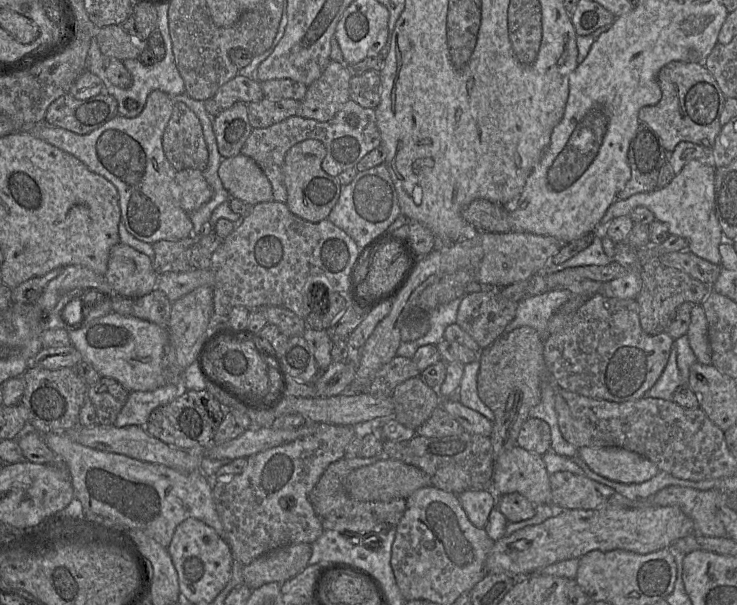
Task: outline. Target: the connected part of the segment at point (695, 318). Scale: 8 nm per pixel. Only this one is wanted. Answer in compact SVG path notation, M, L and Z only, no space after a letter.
M694 305L691 309L691 321L687 331L687 337L696 361L704 364L712 364L712 351L708 338L708 323L701 305Z

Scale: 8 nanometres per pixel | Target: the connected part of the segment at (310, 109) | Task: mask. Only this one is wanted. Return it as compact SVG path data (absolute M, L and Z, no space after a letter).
M330 60L322 75L307 87L299 115L319 122L331 120L350 99L351 77L345 63Z

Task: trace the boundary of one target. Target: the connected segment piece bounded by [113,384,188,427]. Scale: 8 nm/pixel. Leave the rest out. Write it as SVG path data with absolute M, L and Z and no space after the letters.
M167 384L153 391L130 392L113 425L116 427L127 425L145 427L153 410L170 403L186 390L188 389L183 389L180 384Z

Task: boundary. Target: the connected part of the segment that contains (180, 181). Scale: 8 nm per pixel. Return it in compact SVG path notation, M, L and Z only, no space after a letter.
M198 169L176 172L175 181L180 188L180 205L186 213L192 213L206 204L213 190Z

